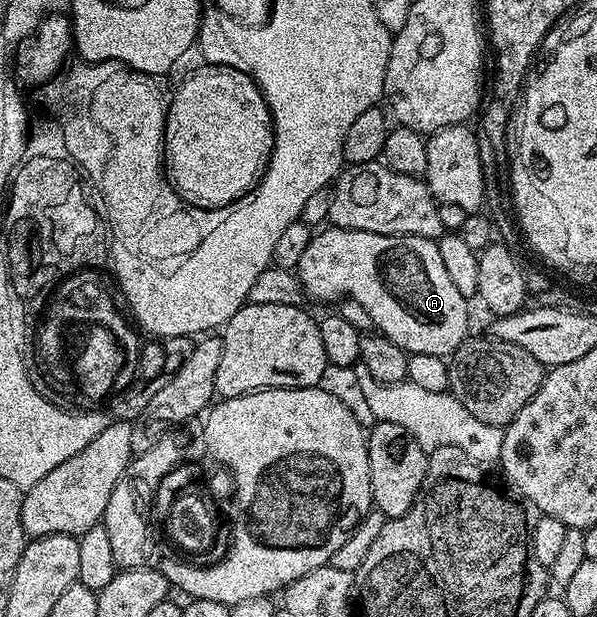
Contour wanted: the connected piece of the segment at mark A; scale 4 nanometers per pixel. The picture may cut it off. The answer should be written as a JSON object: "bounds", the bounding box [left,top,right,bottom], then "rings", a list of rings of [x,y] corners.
{"bounds":[297,227,469,359],"rings":[[[334,227],[319,232],[305,247],[297,270],[304,294],[310,300],[312,297],[315,301],[338,303],[350,299],[361,303],[373,318],[376,330],[408,355],[437,355],[447,359],[458,345],[468,340],[469,301],[449,280],[435,241]]]}

